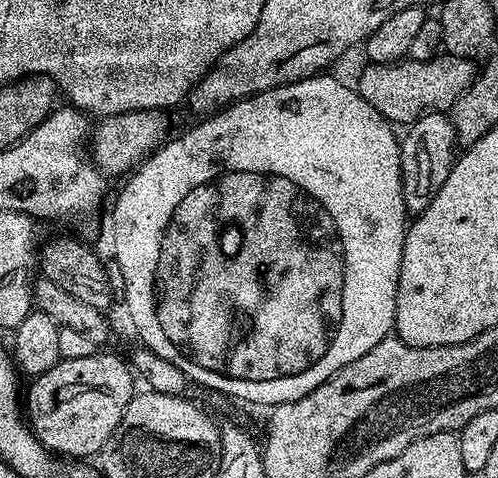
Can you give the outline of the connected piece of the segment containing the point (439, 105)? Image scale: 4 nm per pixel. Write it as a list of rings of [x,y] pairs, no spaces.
[[[444,53],[438,58],[424,62],[404,60],[401,62],[371,62],[359,74],[357,89],[381,116],[392,124],[410,124],[423,114],[447,112],[475,81],[476,63],[470,58],[459,58]]]

